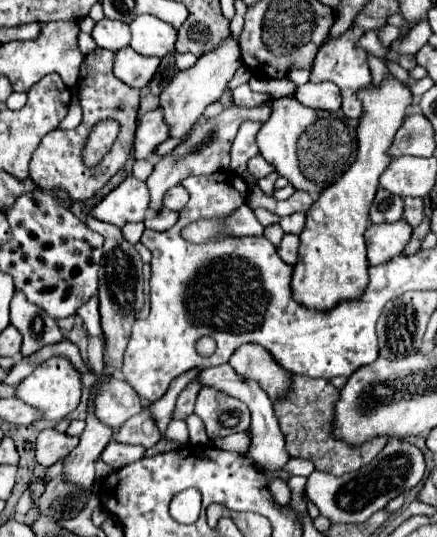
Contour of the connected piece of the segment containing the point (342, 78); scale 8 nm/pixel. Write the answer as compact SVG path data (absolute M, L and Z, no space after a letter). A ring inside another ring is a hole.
M350 28L340 38L324 44L320 48L320 52L316 54L316 60L314 60L314 66L312 66L312 80L314 82L324 82L324 80L334 82L340 88L340 94L342 94L342 112L348 118L356 118L356 120L362 118L362 114L364 114L364 106L362 106L358 94L360 94L360 90L368 88L368 84L372 82L366 52L360 50L360 48L354 48L354 42L358 40L358 36L362 36L362 30Z

